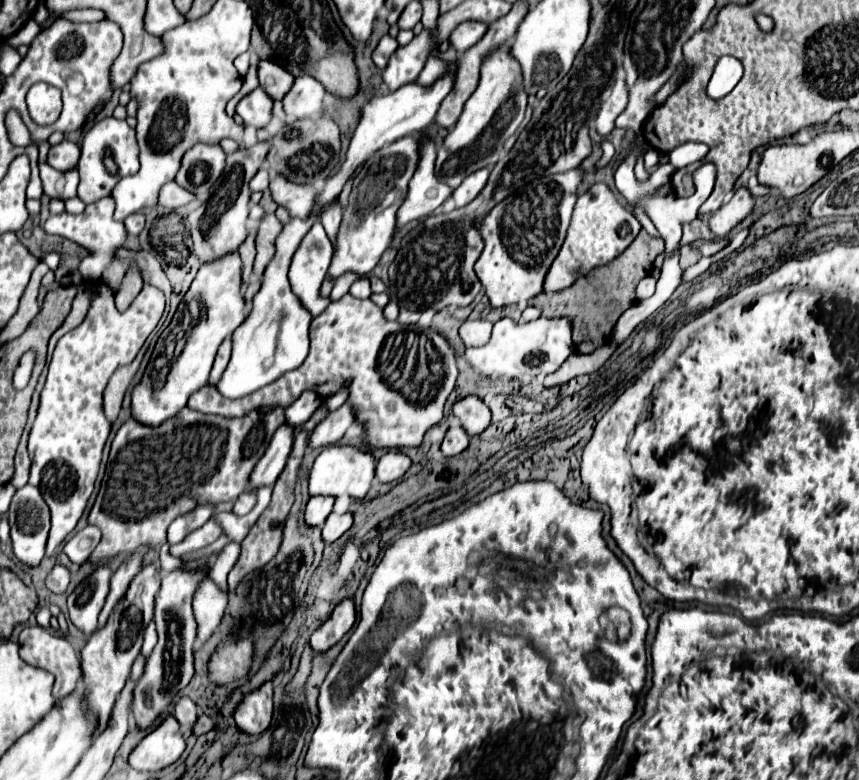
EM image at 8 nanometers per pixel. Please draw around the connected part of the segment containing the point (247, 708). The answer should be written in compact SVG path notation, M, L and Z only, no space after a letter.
M272 682L248 694L236 708L234 720L240 732L256 736L270 726L272 720Z

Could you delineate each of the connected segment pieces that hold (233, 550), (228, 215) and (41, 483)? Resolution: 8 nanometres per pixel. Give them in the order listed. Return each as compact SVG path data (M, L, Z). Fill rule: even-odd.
M236 542L226 544L224 550L218 554L218 558L216 558L216 562L214 562L214 566L212 566L210 574L208 574L222 590L228 590L226 576L228 576L228 572L232 570L232 566L236 564L238 556L240 556L240 544L236 544Z
M258 142L252 148L238 148L234 154L230 154L226 158L226 168L220 174L220 180L216 180L216 184L210 188L210 198L206 200L206 204L188 216L194 252L200 258L200 262L212 262L228 252L234 252L246 240L248 236L246 220L248 220L248 202L250 202L248 182L264 164L268 148L270 148L268 142Z
M94 282L90 288L94 288L96 296L84 322L74 328L74 352L68 352L68 358L50 360L38 416L28 438L27 449L32 460L30 484L42 492L52 512L46 556L52 556L76 528L94 490L102 450L110 434L110 422L102 410L106 382L118 366L130 364L136 358L164 312L164 294L150 284L144 284L138 298L122 314L116 310L114 296L102 282Z

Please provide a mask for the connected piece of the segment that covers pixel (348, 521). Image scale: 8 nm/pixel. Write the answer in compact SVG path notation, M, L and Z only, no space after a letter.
M346 512L346 514L330 514L324 528L322 528L322 540L326 544L336 542L352 524L354 524L354 516L350 512Z

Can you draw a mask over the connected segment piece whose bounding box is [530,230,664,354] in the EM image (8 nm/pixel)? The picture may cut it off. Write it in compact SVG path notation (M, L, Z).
M640 230L640 236L630 244L630 248L620 254L612 264L606 264L604 268L594 268L588 276L578 280L574 286L560 290L560 292L548 292L538 294L530 300L530 306L536 306L542 310L542 316L554 318L554 316L568 316L572 318L572 340L578 354L590 354L596 348L604 346L612 334L614 324L622 316L624 310L634 306L636 302L636 284L652 272L654 258L664 250L664 242L660 238L648 236L648 232Z

